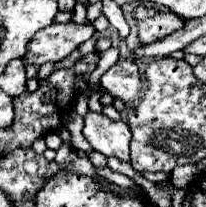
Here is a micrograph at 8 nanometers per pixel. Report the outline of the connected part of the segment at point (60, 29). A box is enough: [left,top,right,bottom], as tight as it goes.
[25,23,95,65]

